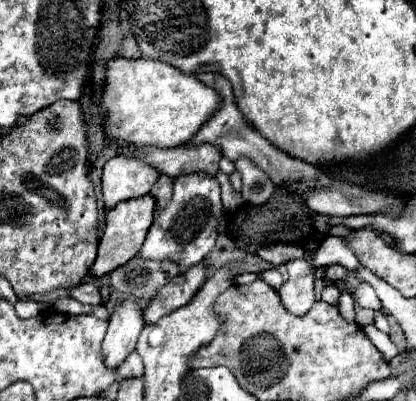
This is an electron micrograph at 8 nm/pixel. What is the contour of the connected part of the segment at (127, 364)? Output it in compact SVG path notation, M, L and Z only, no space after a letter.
M136 351L129 354L124 362L116 369L116 373L119 379L116 380L117 382L131 376L142 377L144 374L144 366L139 354Z

